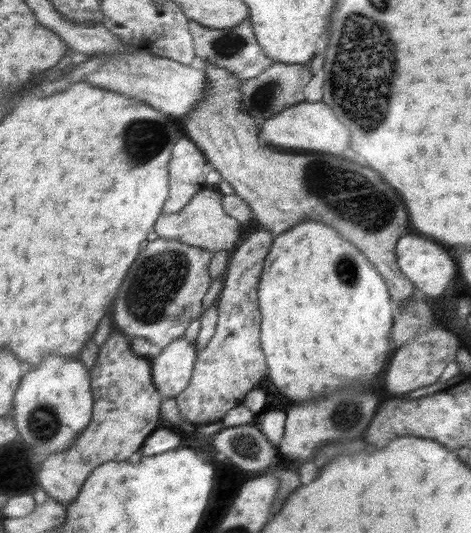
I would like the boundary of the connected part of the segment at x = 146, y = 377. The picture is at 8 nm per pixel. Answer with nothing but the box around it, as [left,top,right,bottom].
[38,330,163,509]

